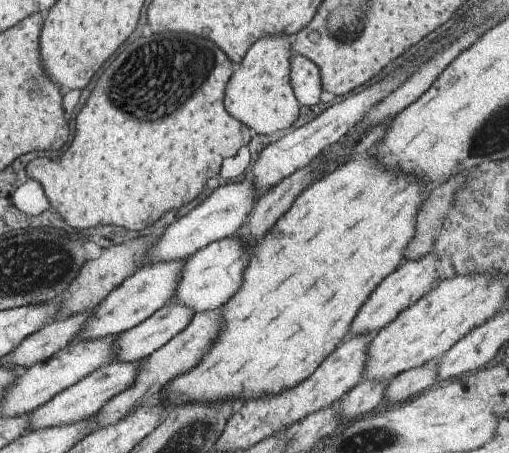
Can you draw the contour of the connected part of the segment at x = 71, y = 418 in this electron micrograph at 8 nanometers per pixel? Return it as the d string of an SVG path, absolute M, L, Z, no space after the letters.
M141 361L127 364L124 362L110 362L104 366L100 366L98 369L92 370L88 375L80 379L80 381L74 383L74 385L59 391L45 404L35 407L29 413L28 431L53 428L54 426L65 426L72 422L90 418L108 399L120 393L120 391L124 391L132 383Z

